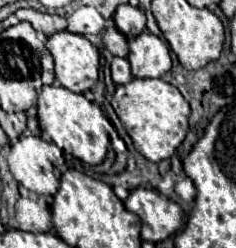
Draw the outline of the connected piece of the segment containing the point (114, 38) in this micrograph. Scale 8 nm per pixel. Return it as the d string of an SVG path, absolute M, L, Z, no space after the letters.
M110 27L102 33L102 41L106 45L106 49L112 53L112 55L118 55L118 57L128 57L128 41L126 37L116 29L116 27Z

